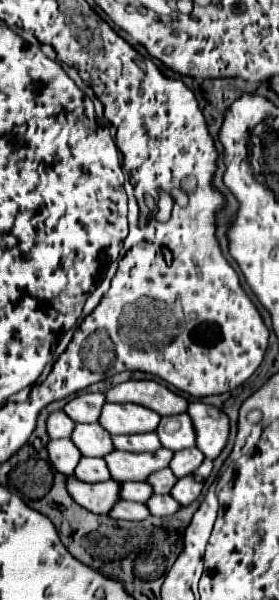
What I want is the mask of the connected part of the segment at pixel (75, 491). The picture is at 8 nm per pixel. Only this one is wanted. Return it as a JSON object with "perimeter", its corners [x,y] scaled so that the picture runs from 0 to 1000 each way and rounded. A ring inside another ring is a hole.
{"perimeter":[[[244,797],[244,820],[251,827],[301,843],[308,850],[337,857],[387,857],[401,843],[430,833],[430,807],[409,800],[351,803],[351,807],[308,807],[280,797]]]}

